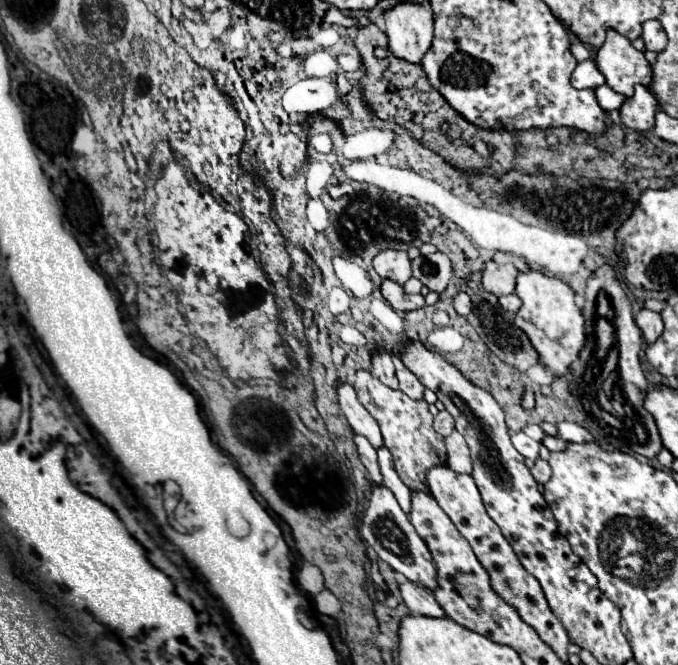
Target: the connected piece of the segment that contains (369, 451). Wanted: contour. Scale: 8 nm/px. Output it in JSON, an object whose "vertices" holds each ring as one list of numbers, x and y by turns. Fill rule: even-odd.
{"vertices":[[354,435,354,441,356,441,356,447,358,447,358,455,360,455,360,461,364,463,364,467,368,469,370,473,370,479,376,483,376,485,384,485,382,477,380,477,380,465,376,461,376,449,360,435]]}

